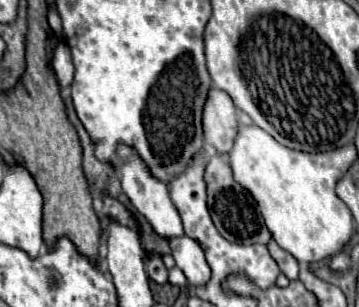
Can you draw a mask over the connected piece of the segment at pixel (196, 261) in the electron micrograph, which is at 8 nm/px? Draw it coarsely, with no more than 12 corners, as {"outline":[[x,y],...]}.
{"outline":[[188,235],[170,239],[192,287],[210,279],[204,251]]}

